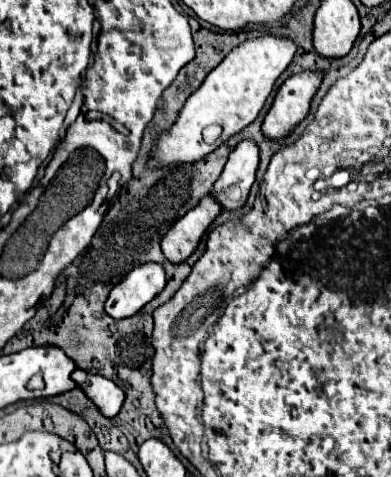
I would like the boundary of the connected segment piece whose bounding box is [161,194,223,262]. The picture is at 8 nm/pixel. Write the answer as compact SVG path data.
M207 194L195 210L187 212L179 222L175 222L169 232L161 238L161 250L171 262L183 262L187 260L209 224L215 220L215 216L221 212L221 204L215 200L213 194Z

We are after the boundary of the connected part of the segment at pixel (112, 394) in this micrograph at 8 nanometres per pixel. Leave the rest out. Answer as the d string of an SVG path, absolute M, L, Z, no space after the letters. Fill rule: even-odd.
M77 368L71 378L77 382L77 386L83 388L83 392L95 402L95 406L101 410L103 416L113 418L119 414L123 402L125 402L125 392L109 378L101 374L93 374L87 370Z

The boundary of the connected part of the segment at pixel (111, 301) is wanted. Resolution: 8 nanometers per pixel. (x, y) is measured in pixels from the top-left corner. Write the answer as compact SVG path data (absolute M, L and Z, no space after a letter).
M145 262L135 266L109 294L105 310L113 318L127 318L137 314L147 302L151 302L167 284L167 276L161 264Z

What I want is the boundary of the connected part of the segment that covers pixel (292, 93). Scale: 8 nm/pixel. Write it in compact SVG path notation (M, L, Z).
M307 70L287 78L273 100L271 110L263 120L263 132L269 138L287 136L309 112L313 94L323 80L323 72Z

